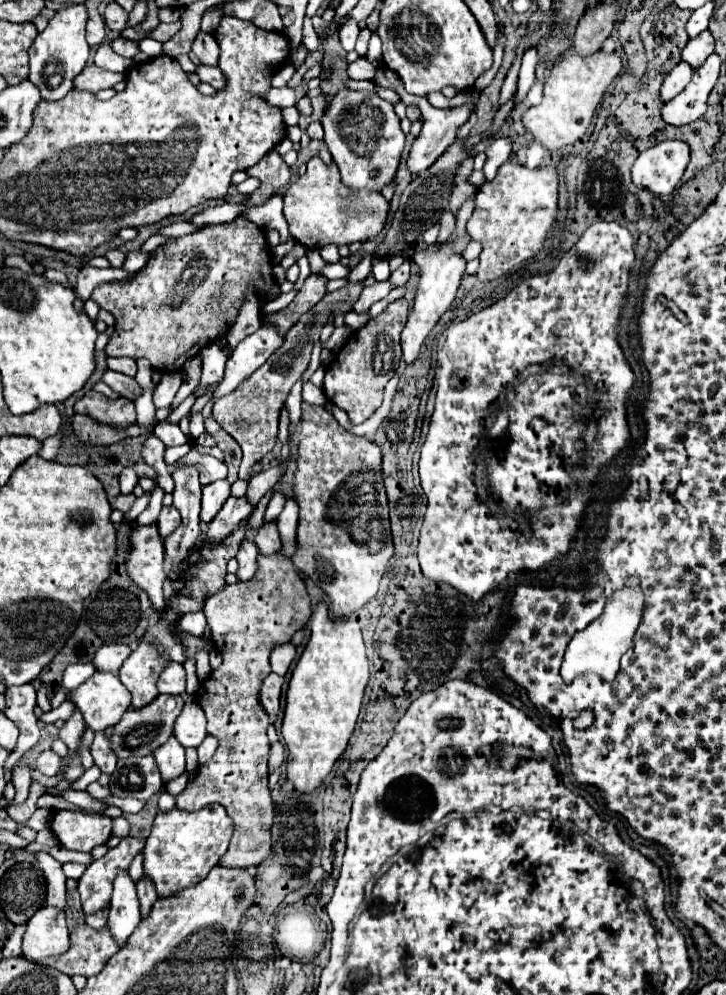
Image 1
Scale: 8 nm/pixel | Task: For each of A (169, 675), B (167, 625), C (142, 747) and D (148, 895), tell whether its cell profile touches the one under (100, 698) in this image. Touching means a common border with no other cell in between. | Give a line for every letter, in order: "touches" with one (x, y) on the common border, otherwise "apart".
A: apart
B: touches (127, 688)
C: touches (121, 716)
D: apart

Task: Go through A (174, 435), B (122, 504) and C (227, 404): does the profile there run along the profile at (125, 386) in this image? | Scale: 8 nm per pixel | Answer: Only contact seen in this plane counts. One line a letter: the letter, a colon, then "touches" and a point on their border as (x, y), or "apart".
A: apart
B: apart
C: apart

